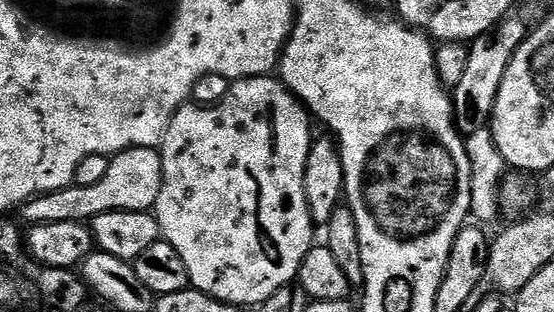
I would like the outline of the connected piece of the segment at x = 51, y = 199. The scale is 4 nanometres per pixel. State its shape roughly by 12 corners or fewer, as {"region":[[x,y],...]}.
{"region":[[133,146],[87,186],[37,194],[30,226],[153,211],[162,156]]}

